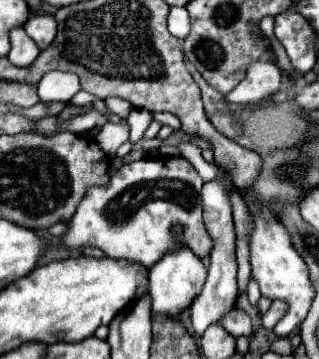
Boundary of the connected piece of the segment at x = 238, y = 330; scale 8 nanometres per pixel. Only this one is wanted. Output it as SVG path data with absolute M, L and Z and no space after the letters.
M233 307L225 319L219 321L233 337L247 337L247 339L253 339L253 329L251 329L251 319L249 315L239 309L239 307Z

